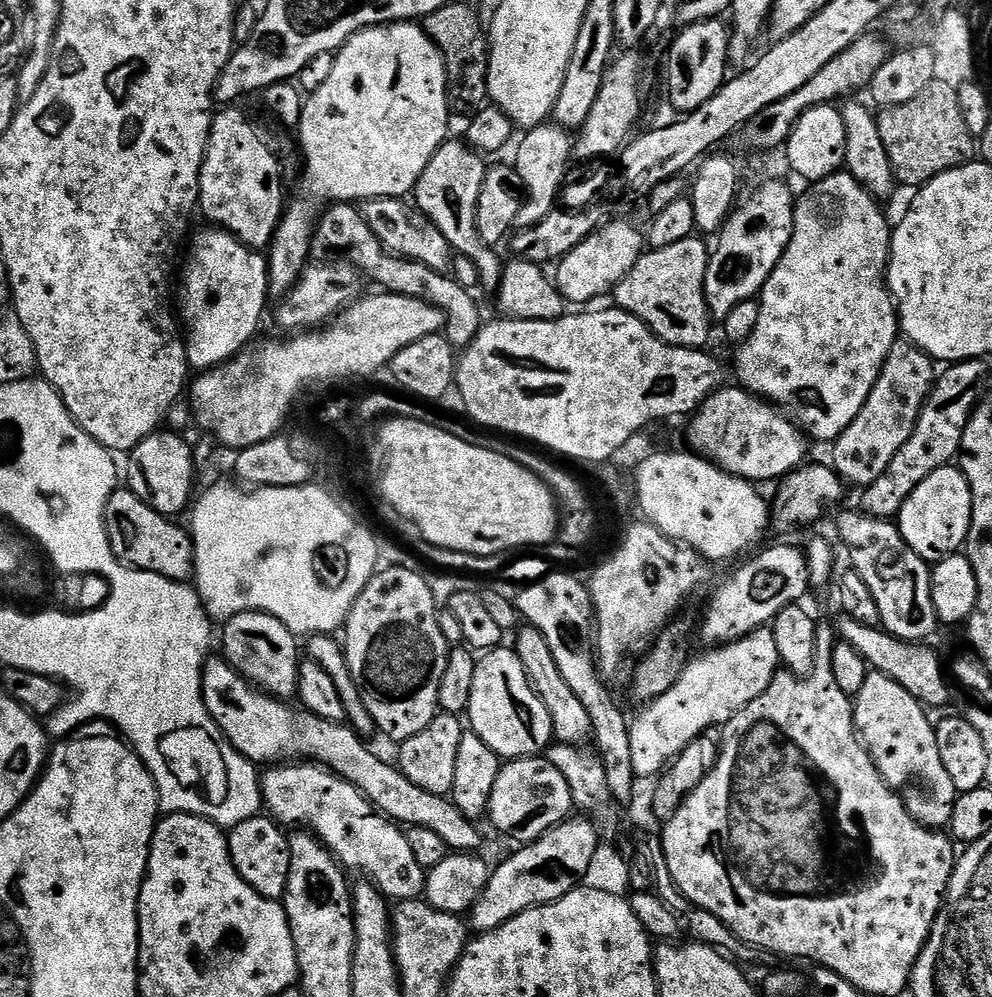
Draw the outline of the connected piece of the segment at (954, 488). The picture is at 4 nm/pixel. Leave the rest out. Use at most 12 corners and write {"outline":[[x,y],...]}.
{"outline":[[934,470],[898,513],[914,554],[935,562],[967,545],[970,486]]}

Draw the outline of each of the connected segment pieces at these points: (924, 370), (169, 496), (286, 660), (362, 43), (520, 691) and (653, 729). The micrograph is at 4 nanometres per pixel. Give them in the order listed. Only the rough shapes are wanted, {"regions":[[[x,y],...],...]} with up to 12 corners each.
{"regions":[[[897,338],[831,467],[863,490],[914,434],[938,368]],[[153,432],[127,453],[126,488],[176,518],[193,499],[191,443]],[[237,611],[223,659],[277,698],[296,696],[302,648],[278,618]],[[416,22],[354,33],[307,93],[304,197],[266,252],[296,287],[329,202],[404,198],[449,139]],[[507,646],[477,659],[466,720],[505,761],[539,757],[550,713]],[[771,631],[709,647],[628,725],[656,778],[781,667]]]}

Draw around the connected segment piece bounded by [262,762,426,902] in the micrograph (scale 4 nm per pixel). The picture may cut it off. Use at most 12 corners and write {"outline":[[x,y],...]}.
{"outline":[[323,764],[264,776],[262,804],[311,830],[389,901],[418,900],[407,835]]}

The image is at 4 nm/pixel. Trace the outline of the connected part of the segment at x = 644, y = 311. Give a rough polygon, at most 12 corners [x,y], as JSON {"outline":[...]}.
{"outline":[[699,235],[645,251],[615,307],[703,349],[710,255]]}

